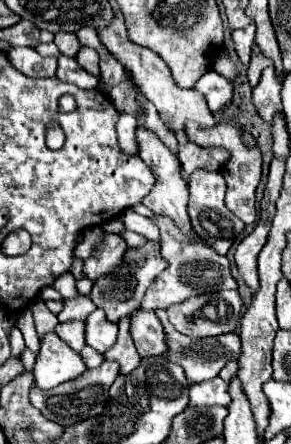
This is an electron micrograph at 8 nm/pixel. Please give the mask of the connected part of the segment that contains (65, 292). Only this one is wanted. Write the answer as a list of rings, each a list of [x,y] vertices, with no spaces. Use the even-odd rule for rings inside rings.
[[[70,273],[60,275],[60,277],[56,279],[56,283],[52,283],[52,287],[54,287],[64,299],[72,299],[72,295],[78,295],[78,291],[76,291],[76,279],[74,279]]]

